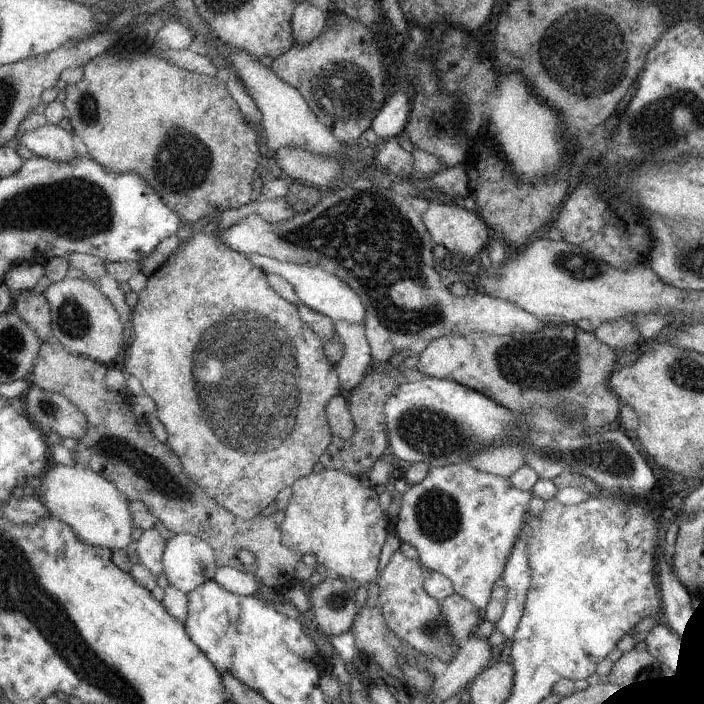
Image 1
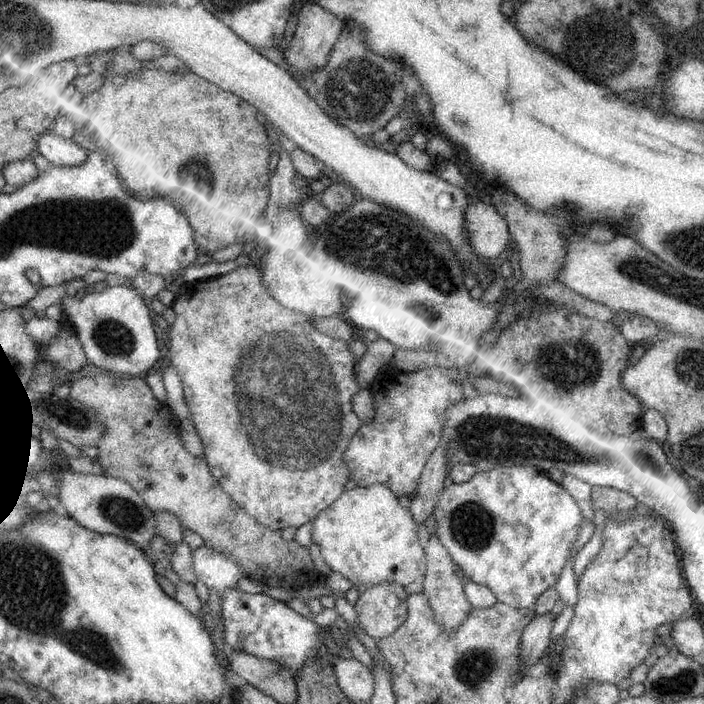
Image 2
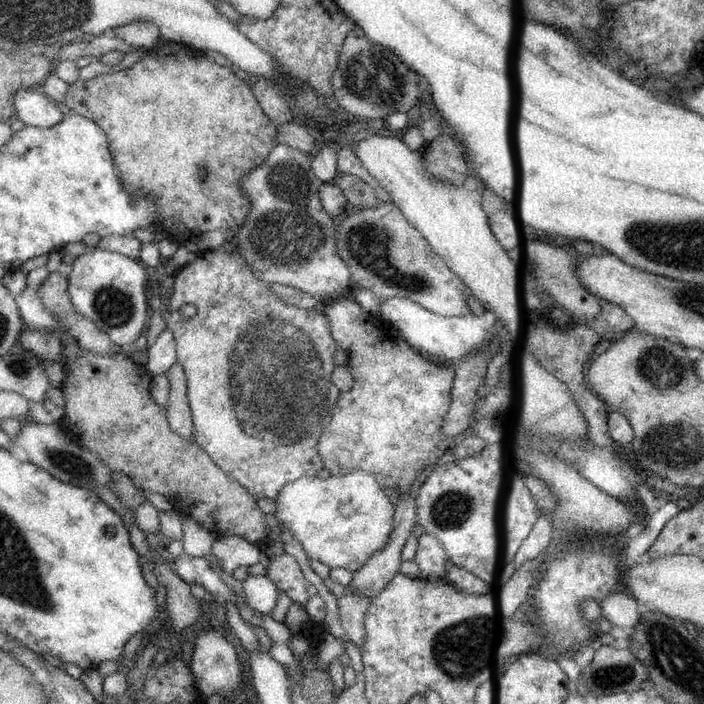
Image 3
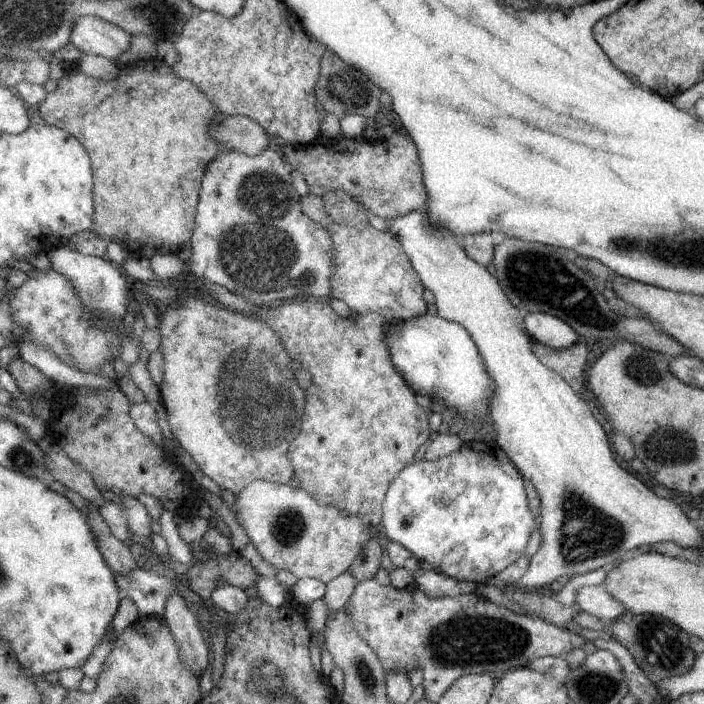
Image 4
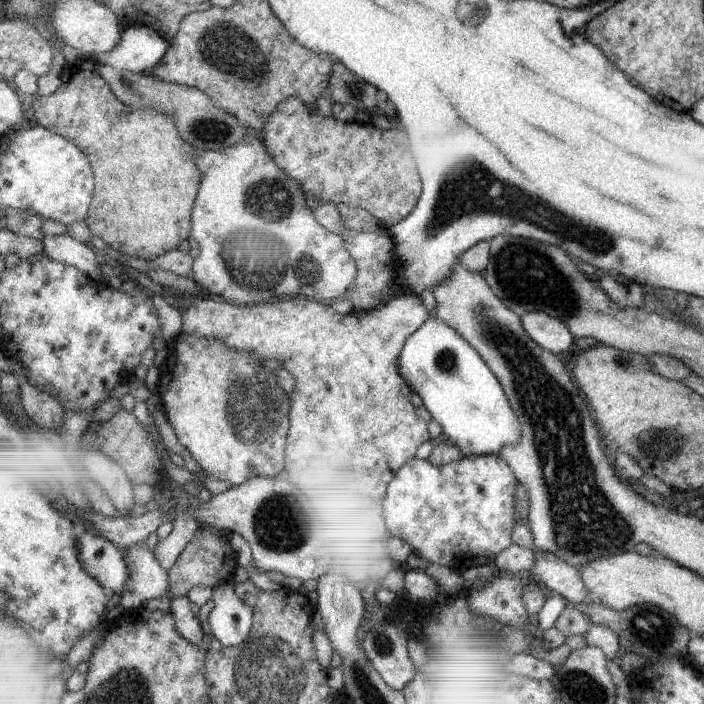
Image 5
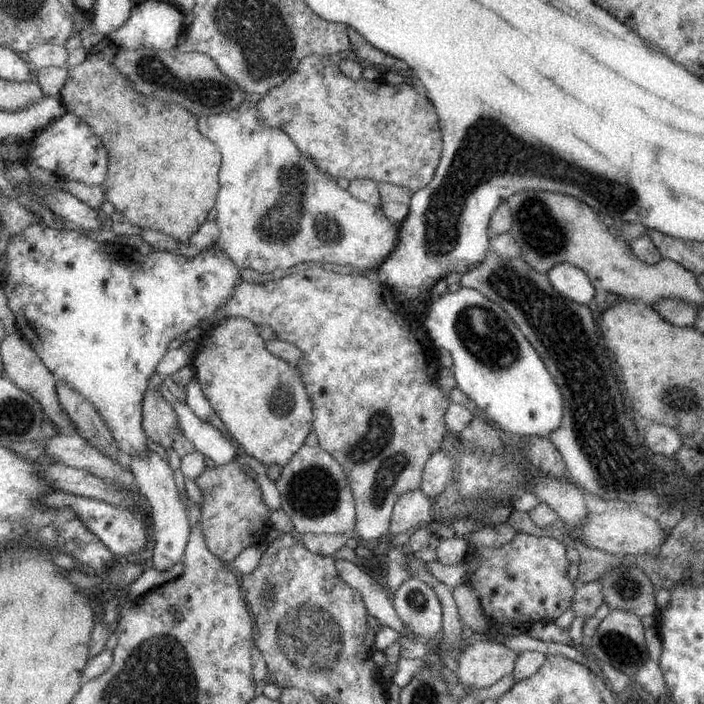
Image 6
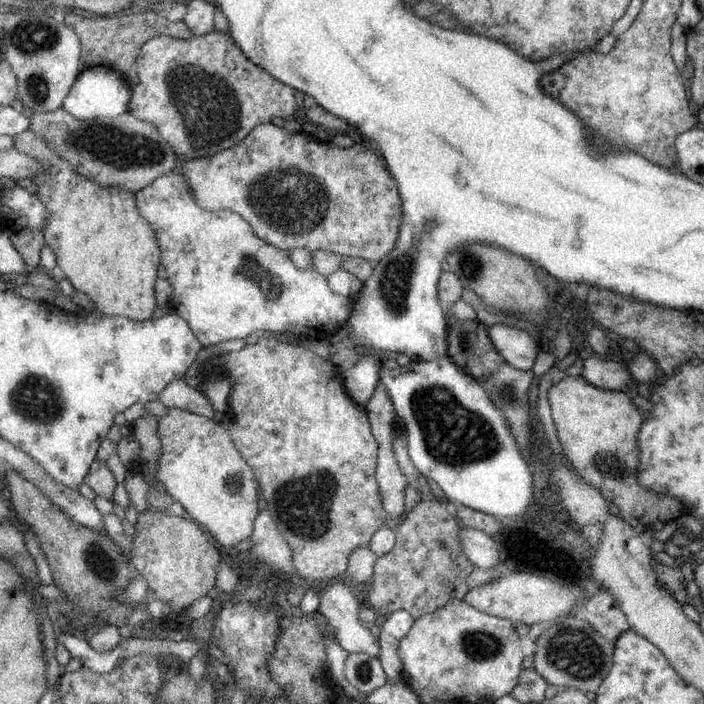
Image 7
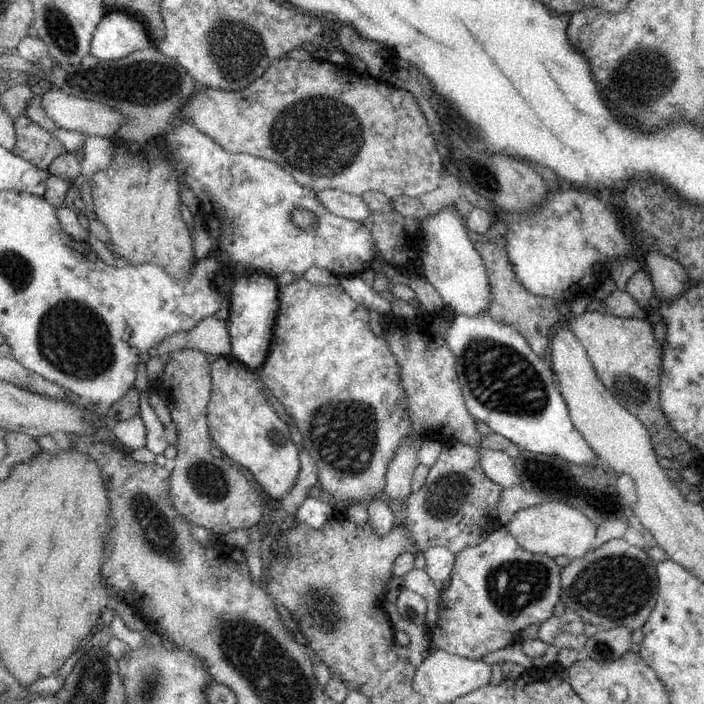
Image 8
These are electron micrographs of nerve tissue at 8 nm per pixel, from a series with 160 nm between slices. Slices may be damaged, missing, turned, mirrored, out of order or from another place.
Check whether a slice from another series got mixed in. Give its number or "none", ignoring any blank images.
none

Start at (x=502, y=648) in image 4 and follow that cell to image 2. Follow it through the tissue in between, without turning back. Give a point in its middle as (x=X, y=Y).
(x=471, y=669)

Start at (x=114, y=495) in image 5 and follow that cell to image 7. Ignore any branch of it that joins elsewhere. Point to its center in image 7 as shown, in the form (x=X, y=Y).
(x=52, y=382)

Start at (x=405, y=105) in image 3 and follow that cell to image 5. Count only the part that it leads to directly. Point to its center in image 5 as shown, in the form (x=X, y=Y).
(x=345, y=88)

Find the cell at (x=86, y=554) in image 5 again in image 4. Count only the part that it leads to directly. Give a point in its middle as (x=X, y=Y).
(x=150, y=590)

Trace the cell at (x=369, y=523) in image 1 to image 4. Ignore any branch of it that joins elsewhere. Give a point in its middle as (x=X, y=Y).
(x=287, y=527)

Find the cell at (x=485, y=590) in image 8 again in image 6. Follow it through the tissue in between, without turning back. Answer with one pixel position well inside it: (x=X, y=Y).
(x=525, y=583)

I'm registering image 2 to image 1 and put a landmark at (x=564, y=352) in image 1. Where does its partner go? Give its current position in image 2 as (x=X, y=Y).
(x=588, y=350)

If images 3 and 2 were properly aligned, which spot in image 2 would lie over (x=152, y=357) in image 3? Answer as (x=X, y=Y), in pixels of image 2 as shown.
(x=167, y=385)

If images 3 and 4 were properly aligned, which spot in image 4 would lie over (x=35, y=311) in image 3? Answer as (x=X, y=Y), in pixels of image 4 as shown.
(x=15, y=324)

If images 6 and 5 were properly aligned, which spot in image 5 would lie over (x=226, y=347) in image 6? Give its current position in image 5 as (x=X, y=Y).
(x=196, y=374)

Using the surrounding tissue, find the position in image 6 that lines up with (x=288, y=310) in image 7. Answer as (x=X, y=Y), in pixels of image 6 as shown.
(x=336, y=239)

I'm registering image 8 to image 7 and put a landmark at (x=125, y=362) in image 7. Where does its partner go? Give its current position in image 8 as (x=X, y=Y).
(x=162, y=304)

